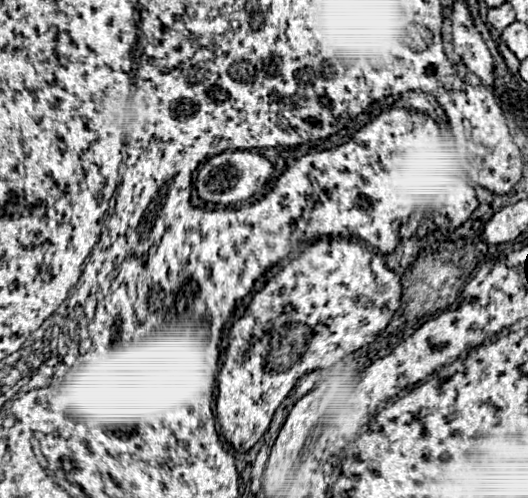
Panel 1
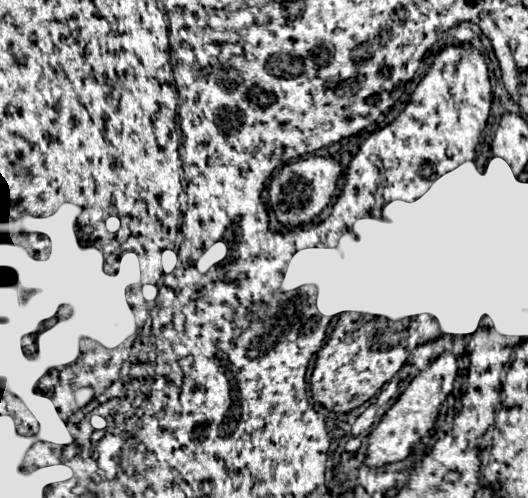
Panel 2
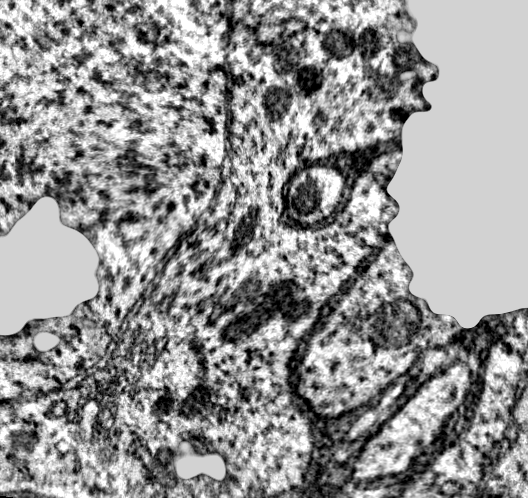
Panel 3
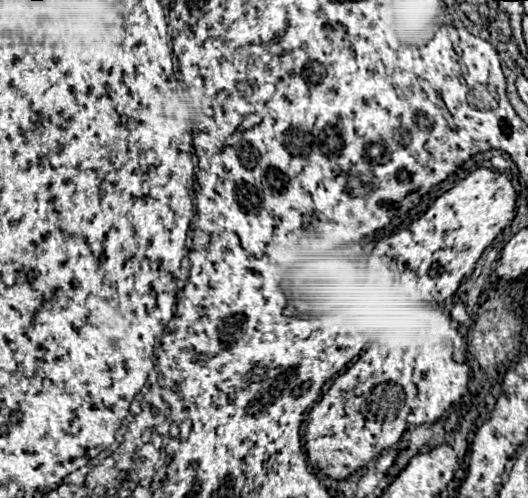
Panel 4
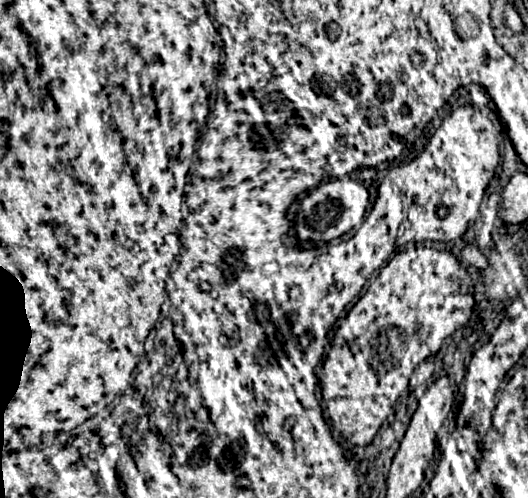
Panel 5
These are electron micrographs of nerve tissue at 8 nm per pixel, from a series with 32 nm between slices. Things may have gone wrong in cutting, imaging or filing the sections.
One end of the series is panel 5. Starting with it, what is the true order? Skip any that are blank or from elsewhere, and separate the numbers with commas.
5, 4, 3, 2, 1

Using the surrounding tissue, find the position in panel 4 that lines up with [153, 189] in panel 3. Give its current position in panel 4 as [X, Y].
[117, 299]

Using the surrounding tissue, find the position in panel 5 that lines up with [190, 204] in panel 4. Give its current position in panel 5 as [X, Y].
[192, 153]

